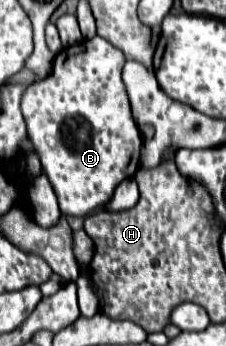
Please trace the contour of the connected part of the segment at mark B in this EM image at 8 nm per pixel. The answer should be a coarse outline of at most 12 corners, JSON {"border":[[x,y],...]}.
{"border":[[94,36],[22,100],[62,214],[140,168],[122,66]]}

